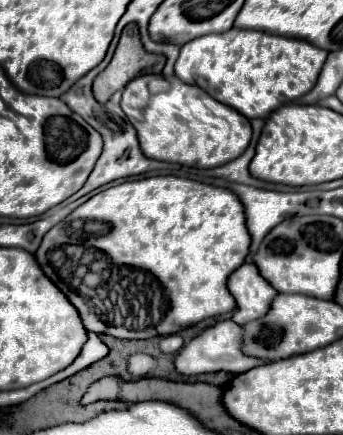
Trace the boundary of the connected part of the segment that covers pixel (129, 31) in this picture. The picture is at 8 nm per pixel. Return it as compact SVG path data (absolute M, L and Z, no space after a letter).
M127 24L123 28L113 60L93 82L93 96L97 102L105 104L117 90L123 90L129 80L141 74L159 74L163 66L165 58L161 54L149 54L141 46L137 24Z

